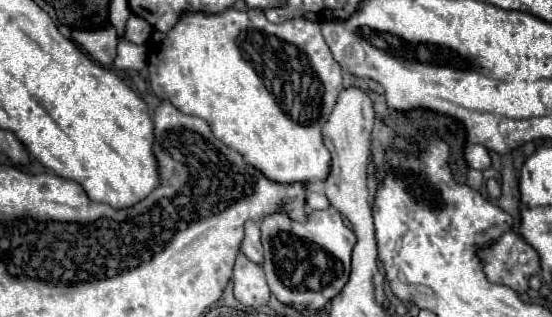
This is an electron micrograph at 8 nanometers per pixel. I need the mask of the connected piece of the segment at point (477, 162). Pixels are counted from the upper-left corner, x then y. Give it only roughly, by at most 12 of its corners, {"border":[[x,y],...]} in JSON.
{"border":[[466,144],[468,166],[484,170],[490,156],[482,144]]}

